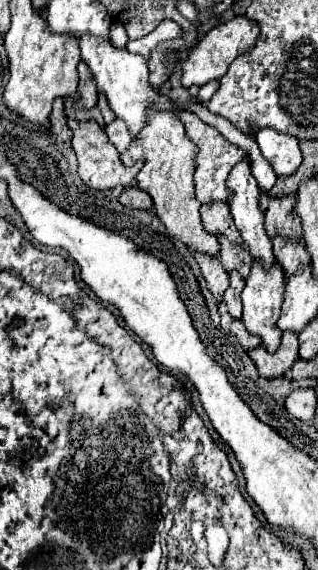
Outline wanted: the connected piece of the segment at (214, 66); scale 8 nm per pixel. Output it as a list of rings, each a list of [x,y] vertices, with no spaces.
[[[230,17],[222,23],[218,23],[216,27],[212,27],[190,51],[188,59],[182,63],[182,85],[184,87],[202,87],[210,81],[216,81],[220,77],[224,77],[228,73],[228,67],[232,65],[232,61],[244,53],[248,53],[250,49],[254,49],[254,43],[258,39],[258,25],[254,25],[252,21],[246,21],[246,17]]]

